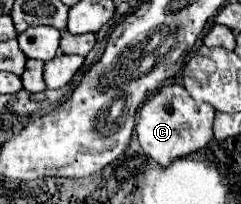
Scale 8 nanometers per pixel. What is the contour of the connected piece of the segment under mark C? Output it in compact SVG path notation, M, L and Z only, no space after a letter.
M173 83L165 85L143 103L135 131L145 155L155 159L159 165L167 167L171 165L171 161L203 149L213 139L213 121L215 109L211 105L197 105L197 101L187 93L183 85Z

